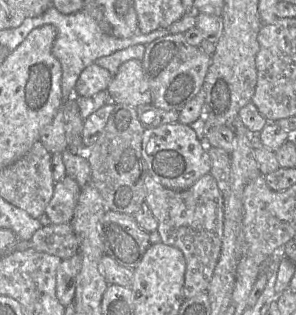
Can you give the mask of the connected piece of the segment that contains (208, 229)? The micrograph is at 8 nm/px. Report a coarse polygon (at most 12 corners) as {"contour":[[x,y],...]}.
{"contour":[[147,173],[161,241],[186,262],[185,299],[218,262],[224,201],[209,173],[171,190]]}

